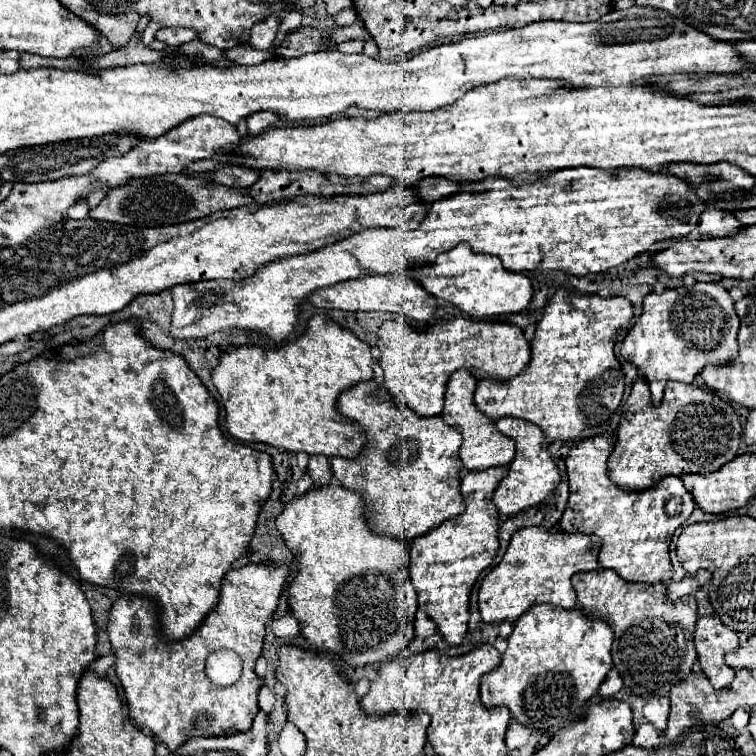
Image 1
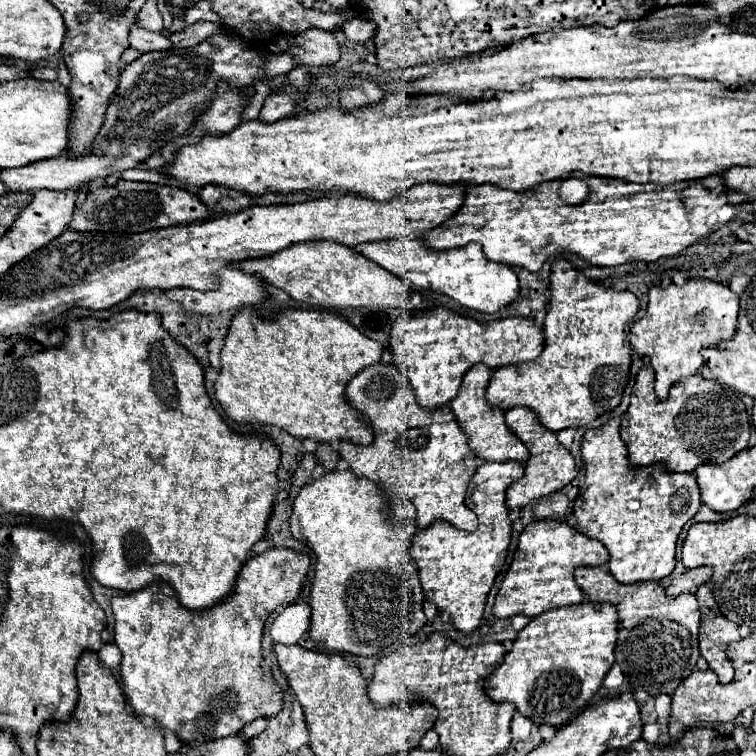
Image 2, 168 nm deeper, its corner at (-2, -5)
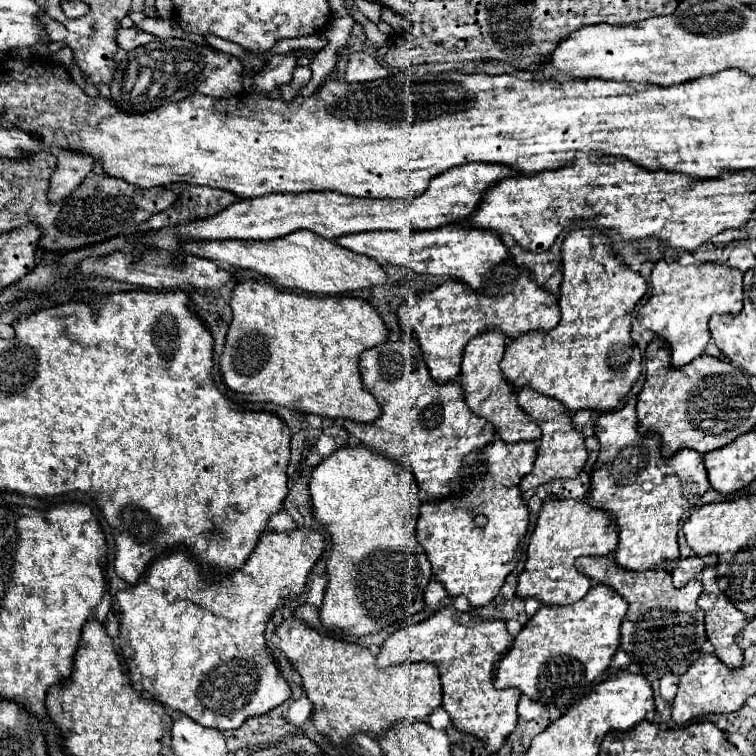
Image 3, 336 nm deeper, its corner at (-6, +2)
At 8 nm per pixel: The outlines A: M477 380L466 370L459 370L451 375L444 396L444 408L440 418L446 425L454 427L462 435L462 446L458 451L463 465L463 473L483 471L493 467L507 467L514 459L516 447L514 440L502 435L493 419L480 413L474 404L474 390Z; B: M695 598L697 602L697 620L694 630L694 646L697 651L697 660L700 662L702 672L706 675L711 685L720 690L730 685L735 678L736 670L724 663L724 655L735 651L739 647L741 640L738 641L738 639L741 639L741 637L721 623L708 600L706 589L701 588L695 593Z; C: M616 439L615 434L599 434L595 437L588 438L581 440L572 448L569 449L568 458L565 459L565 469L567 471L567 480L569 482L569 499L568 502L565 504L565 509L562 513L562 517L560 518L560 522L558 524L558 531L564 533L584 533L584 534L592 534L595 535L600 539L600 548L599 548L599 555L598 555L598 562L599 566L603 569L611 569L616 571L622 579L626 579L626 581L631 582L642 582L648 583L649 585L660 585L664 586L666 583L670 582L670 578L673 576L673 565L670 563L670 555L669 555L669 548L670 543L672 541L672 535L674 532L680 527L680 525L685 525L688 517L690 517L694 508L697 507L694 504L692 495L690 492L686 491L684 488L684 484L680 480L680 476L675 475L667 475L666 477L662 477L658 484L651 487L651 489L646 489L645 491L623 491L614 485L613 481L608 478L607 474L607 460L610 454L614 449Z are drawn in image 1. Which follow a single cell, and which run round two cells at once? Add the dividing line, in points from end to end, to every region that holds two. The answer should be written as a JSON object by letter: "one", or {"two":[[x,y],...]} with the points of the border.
{"A":"one","B":"one","C":"one"}

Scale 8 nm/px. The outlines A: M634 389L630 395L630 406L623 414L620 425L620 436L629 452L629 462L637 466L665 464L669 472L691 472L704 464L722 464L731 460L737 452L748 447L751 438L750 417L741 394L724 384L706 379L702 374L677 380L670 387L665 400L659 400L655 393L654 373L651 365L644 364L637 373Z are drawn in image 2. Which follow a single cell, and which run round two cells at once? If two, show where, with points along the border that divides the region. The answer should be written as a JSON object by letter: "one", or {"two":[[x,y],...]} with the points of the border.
{"A":"one"}

